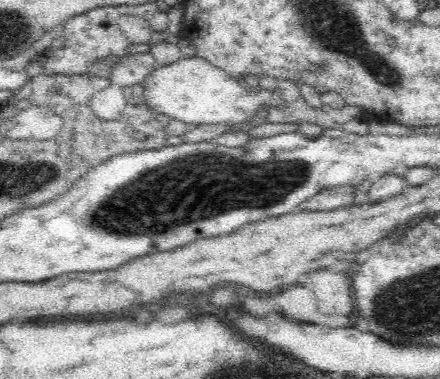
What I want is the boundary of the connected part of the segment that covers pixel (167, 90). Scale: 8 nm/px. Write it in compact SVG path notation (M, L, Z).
M195 55L181 57L172 64L156 66L139 87L144 91L146 105L155 113L193 126L222 123L240 127L242 123L252 120L261 107L268 105L270 109L278 109L285 106L276 91L250 90L224 70Z

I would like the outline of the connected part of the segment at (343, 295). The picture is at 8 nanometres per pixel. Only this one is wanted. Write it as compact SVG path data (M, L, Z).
M314 270L306 276L298 276L298 284L315 294L316 308L323 315L352 316L356 309L350 297L350 279L328 270Z

